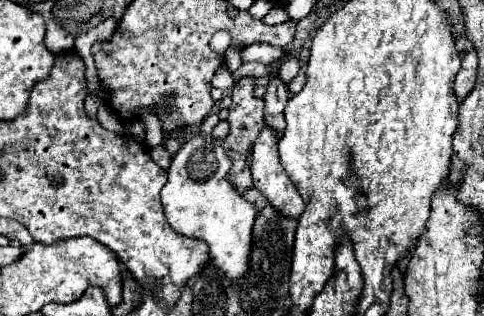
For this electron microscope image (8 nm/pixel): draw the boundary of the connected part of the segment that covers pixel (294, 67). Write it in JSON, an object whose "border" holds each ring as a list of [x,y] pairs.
{"border":[[[287,56],[283,60],[279,60],[279,76],[283,78],[283,82],[291,82],[299,72],[299,60],[293,56]]]}

